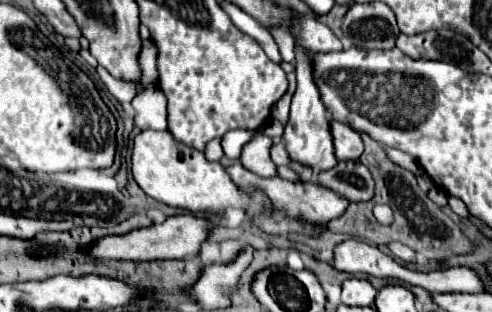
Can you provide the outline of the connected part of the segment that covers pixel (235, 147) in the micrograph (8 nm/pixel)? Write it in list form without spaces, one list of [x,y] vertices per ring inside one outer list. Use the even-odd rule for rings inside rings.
[[[236,129],[236,131],[228,131],[224,137],[222,137],[222,149],[224,149],[224,155],[228,159],[238,159],[240,157],[240,151],[242,151],[242,145],[246,141],[252,139],[252,131],[248,129]]]

